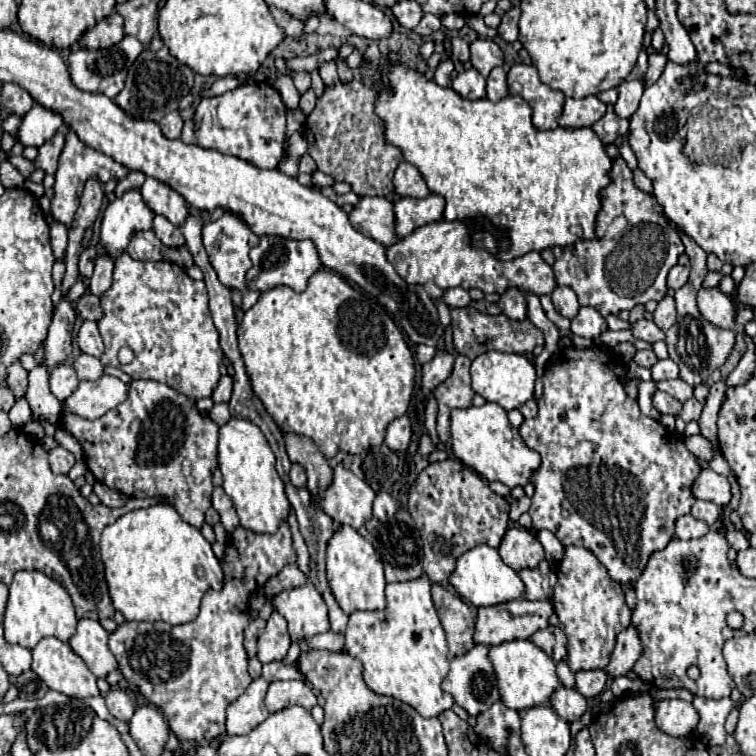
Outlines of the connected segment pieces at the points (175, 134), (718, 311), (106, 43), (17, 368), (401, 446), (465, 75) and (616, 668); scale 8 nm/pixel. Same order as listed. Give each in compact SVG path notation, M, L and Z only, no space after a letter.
M178 110L166 114L166 116L158 122L160 132L162 132L166 138L180 138L180 134L182 134L182 124L184 124L184 122L182 122Z
M718 288L700 290L696 296L696 302L698 302L698 310L704 316L704 320L708 320L710 324L714 324L718 328L738 330L738 326L734 322L734 304Z
M112 12L108 18L98 22L92 30L88 30L80 44L86 46L88 50L100 50L100 48L110 48L118 44L124 38L124 18L118 12Z
M14 362L10 368L8 368L8 388L14 392L16 398L22 398L26 394L26 384L28 384L28 372L22 368L20 362Z
M400 416L394 422L390 422L390 426L386 428L386 444L390 450L398 452L398 450L406 450L406 446L410 444L412 438L412 424L408 416Z
M468 68L454 78L452 88L462 94L462 98L478 100L486 94L486 78L476 68Z
M630 626L626 632L618 634L616 648L610 656L610 664L606 666L606 674L610 678L624 676L628 670L632 670L634 662L638 660L638 654L642 654L642 644L640 644L638 632Z

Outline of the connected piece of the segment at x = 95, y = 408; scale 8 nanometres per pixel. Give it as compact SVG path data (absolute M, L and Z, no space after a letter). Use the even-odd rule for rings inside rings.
M104 374L100 380L82 380L80 386L64 400L64 410L86 420L96 420L126 400L128 384Z

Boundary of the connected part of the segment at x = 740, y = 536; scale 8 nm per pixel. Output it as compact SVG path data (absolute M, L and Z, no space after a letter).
M734 528L728 530L726 540L728 540L728 544L730 544L734 550L746 550L746 548L750 546L746 534L744 534L744 532L738 532L738 530L734 530Z

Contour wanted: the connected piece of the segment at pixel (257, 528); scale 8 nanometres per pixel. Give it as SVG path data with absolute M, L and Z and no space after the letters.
M232 418L220 428L218 468L224 476L224 490L232 498L240 526L254 534L274 534L290 514L290 502L284 492L284 482L276 472L276 458L264 434L252 422Z

